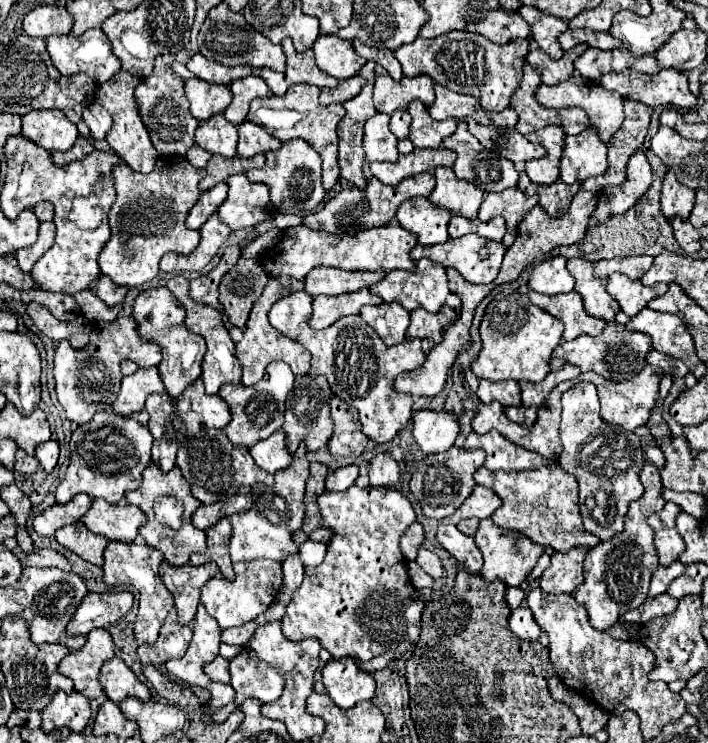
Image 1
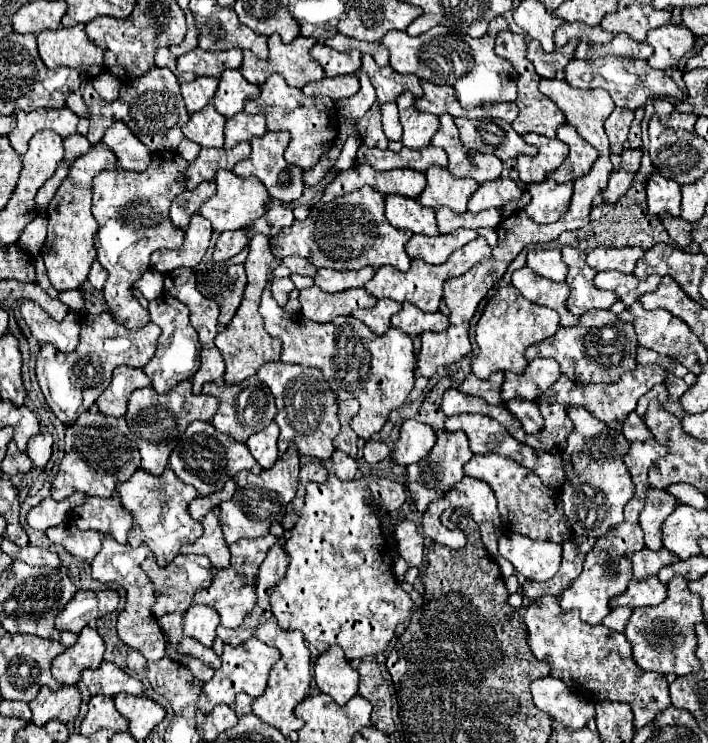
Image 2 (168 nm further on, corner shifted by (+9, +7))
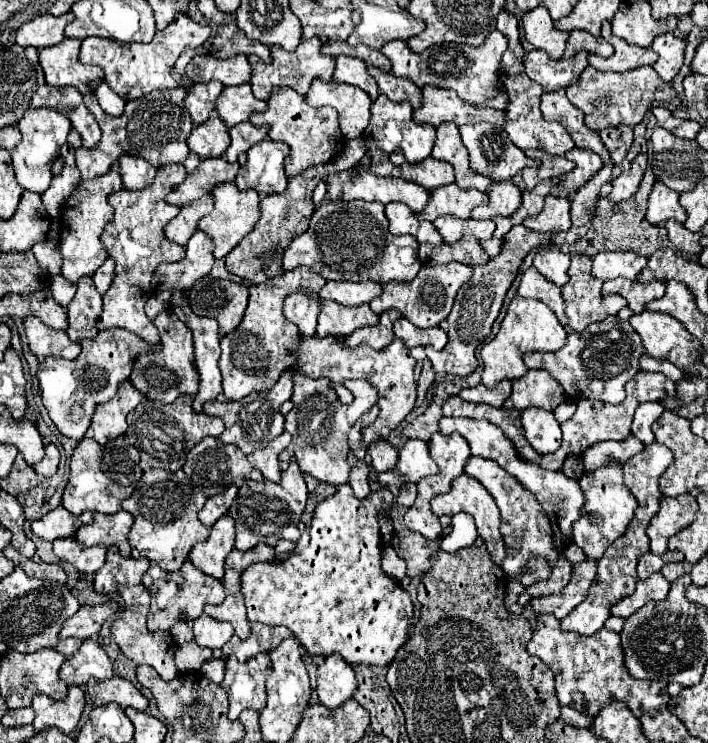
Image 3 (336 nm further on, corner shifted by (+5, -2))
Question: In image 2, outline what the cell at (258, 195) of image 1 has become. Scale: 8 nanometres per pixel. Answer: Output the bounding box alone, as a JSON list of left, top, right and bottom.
[199,170,271,232]

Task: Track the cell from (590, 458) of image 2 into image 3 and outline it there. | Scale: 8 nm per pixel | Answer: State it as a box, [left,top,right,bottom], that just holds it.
[573,463,637,561]

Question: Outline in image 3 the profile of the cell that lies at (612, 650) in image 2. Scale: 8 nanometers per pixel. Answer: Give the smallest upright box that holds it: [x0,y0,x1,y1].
[527,615,669,717]

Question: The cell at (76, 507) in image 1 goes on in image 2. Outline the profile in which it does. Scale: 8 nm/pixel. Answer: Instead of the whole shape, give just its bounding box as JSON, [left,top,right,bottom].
[27,492,85,530]

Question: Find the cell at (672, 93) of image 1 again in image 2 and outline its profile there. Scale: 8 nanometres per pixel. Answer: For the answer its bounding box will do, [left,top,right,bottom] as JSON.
[565,56,683,110]

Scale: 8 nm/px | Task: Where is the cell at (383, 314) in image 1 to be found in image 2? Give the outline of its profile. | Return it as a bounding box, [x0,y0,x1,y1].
[353,298,401,334]

